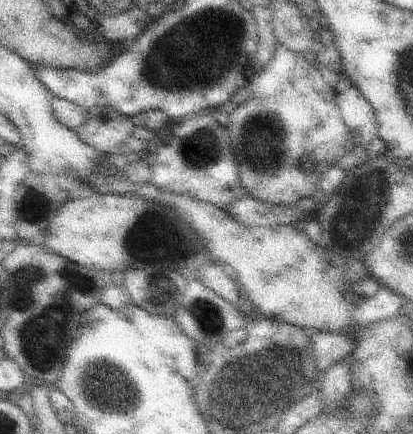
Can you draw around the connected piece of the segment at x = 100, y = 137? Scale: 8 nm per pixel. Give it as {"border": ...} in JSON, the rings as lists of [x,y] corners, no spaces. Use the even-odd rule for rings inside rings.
{"border":[[[91,107],[87,111],[87,121],[77,129],[81,143],[95,147],[101,155],[119,153],[119,145],[133,135],[131,119],[123,117],[111,107]]]}

